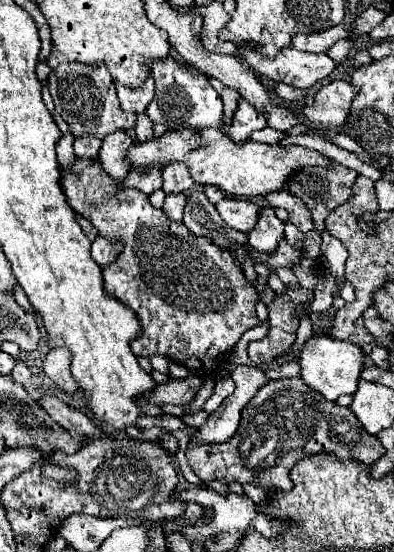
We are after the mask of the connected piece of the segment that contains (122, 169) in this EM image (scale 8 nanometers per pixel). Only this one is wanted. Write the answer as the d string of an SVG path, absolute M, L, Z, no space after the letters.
M114 131L112 135L106 135L102 139L102 147L100 147L100 155L98 159L102 159L104 171L110 177L118 177L124 179L130 171L124 155L126 151L134 145L134 141L128 137L126 131Z

